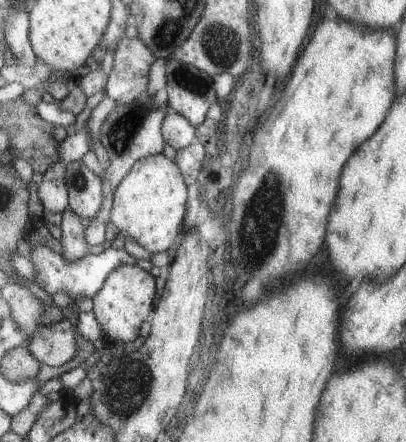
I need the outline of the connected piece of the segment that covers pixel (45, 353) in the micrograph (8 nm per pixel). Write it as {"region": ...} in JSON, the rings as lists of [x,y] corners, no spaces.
{"region":[[[68,318],[41,325],[26,347],[42,365],[61,366],[76,354],[75,328]]]}

